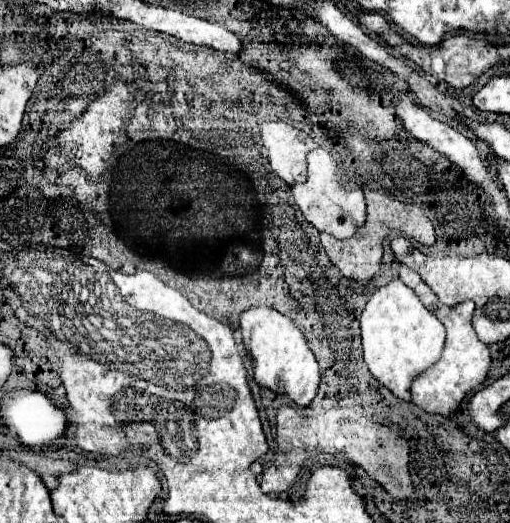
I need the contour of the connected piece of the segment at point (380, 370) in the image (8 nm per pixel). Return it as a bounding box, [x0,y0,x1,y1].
[360,279,444,401]

